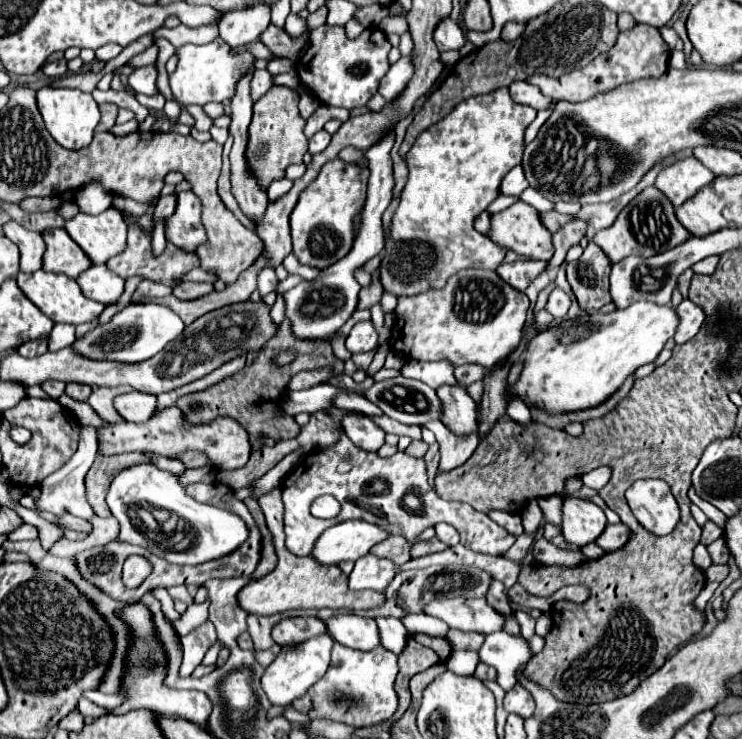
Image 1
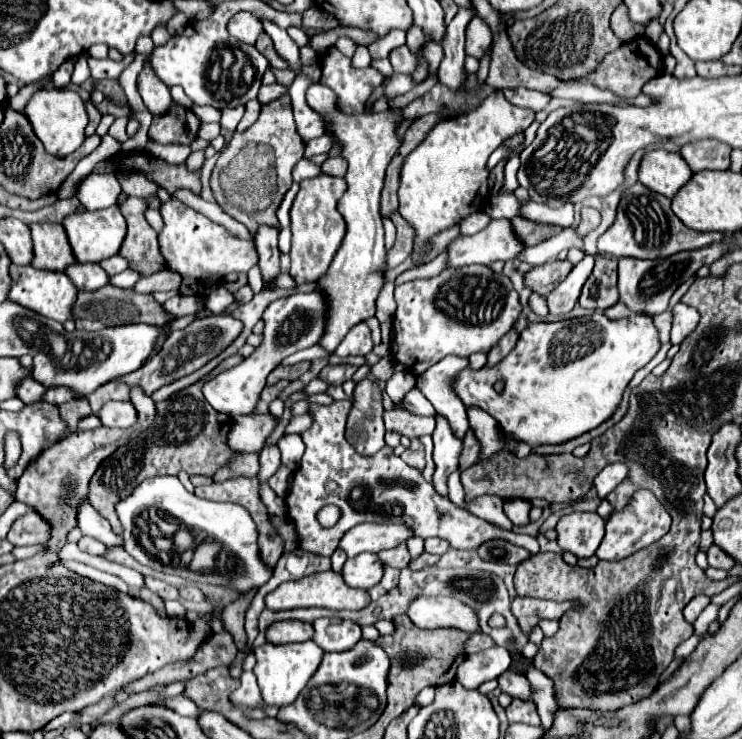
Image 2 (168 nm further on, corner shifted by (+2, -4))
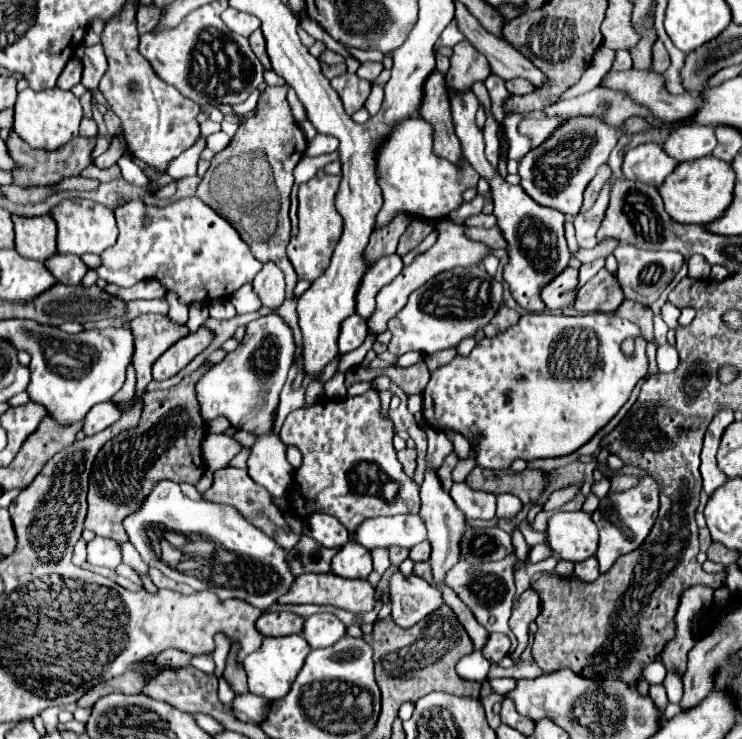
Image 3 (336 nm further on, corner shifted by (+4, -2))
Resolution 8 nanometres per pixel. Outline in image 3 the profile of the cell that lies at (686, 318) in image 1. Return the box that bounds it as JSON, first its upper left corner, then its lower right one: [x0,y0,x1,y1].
[661,302,681,330]

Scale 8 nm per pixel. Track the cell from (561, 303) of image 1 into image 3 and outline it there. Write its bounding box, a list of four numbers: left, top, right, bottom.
[577,258,605,290]

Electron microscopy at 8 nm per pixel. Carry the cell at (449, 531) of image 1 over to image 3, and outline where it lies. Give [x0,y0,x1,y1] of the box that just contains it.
[409,540,431,562]

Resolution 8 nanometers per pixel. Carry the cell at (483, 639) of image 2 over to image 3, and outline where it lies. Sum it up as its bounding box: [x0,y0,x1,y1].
[483,634,509,662]

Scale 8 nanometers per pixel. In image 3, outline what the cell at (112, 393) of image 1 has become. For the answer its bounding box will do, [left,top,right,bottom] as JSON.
[111,368,135,404]

